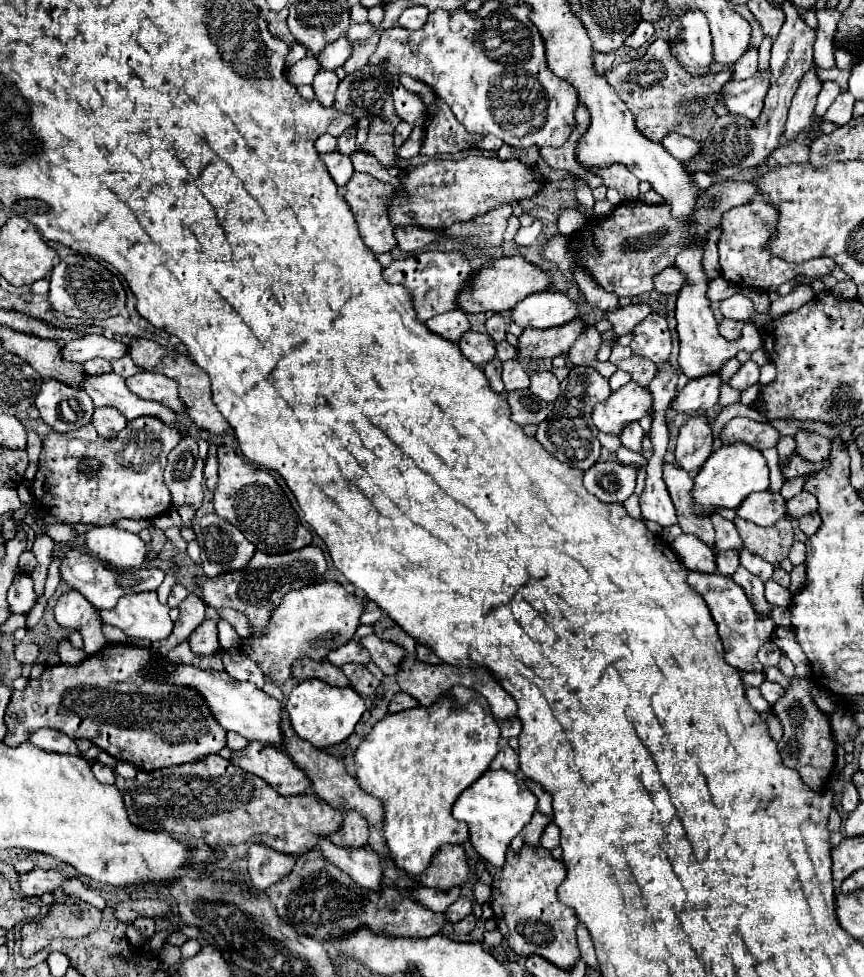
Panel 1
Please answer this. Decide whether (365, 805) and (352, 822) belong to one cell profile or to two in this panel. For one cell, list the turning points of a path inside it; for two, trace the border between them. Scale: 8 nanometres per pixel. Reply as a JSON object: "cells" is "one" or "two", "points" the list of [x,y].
{"cells":"two","points":[[342,813],[350,811],[358,812],[369,823],[371,833],[369,836],[368,847]]}

